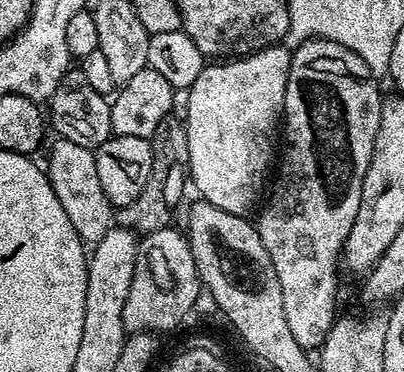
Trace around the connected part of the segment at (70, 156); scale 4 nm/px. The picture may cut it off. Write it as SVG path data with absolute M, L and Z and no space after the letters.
M61 138L55 141L50 148L50 161L44 164L46 177L50 180L52 190L56 190L56 198L60 198L60 206L64 206L64 214L68 214L68 222L72 222L83 244L96 245L115 223L116 209L100 186L94 152L84 146L76 146L76 142Z

